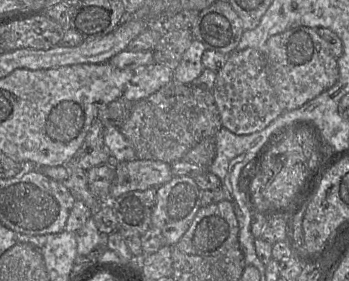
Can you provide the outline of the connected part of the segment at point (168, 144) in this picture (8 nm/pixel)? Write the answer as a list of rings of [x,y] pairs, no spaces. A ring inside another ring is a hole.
[[[172,81],[156,93],[135,102],[129,118],[119,130],[133,146],[137,159],[172,164],[182,160],[202,140],[215,136],[221,127],[212,90]]]

